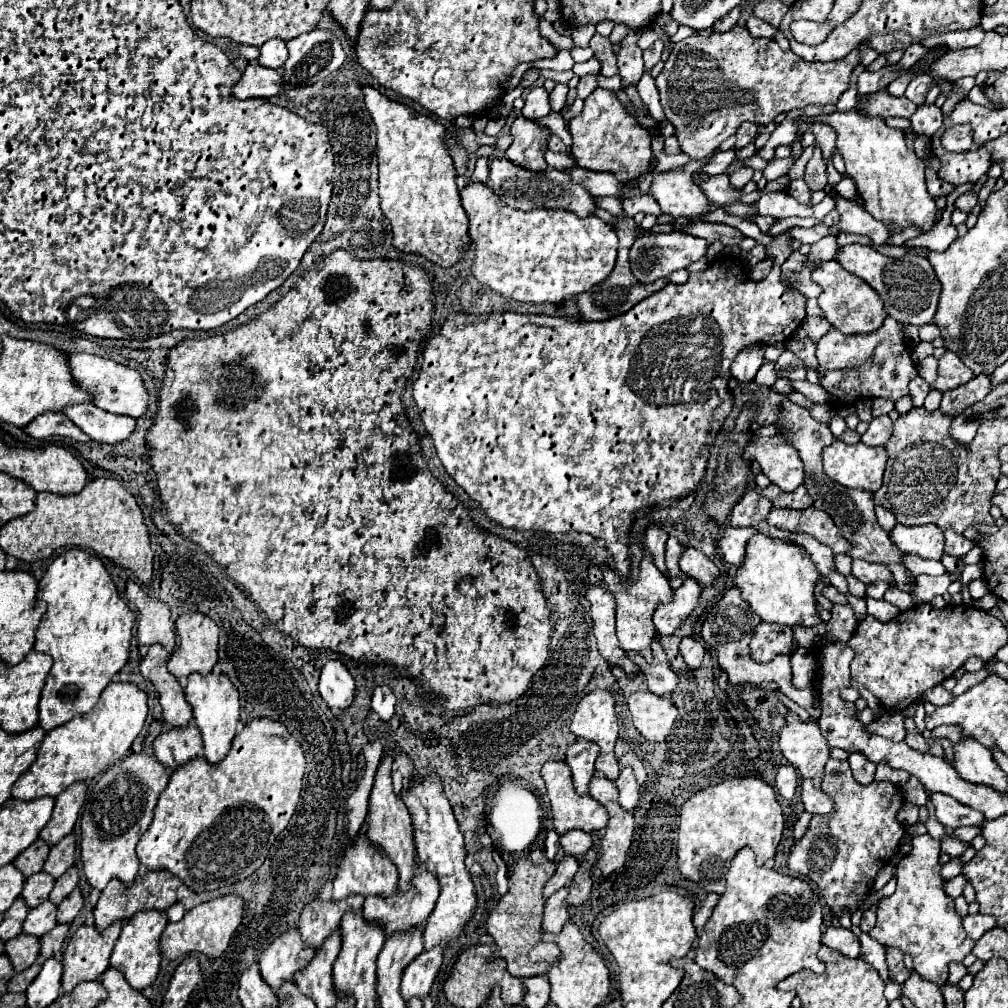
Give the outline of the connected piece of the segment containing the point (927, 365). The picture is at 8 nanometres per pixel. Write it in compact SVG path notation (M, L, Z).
M928 356L928 358L920 360L920 362L918 362L918 374L920 374L928 384L932 384L932 382L936 380L936 376L938 376L938 360L936 360L934 356Z

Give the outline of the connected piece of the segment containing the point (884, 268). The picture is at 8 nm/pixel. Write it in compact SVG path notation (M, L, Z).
M848 244L848 246L838 248L836 260L848 272L852 272L858 278L862 278L864 282L868 282L884 300L886 312L890 316L894 316L896 320L900 320L902 324L922 326L922 324L934 322L934 314L938 308L938 300L940 300L940 282L936 280L934 268L930 266L930 262L926 258L902 256L898 260L898 258L890 258L890 256L880 254L872 246Z

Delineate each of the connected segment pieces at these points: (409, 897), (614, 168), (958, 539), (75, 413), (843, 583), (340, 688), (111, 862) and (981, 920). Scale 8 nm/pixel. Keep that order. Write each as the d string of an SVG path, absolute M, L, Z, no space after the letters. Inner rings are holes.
M418 868L416 876L414 876L414 888L406 894L398 892L390 898L380 898L380 896L368 896L364 900L364 920L368 920L370 924L380 924L380 928L384 930L386 938L392 936L392 934L398 934L398 932L408 932L420 924L424 924L428 920L428 916L432 914L432 908L436 906L436 900L440 896L440 888L438 888L438 882L436 878L426 872L426 868Z
M596 88L584 100L582 114L570 120L570 132L574 140L570 152L576 158L578 166L582 168L616 172L620 180L640 178L650 168L650 160L652 160L650 130L638 124L638 120L620 104L616 92L612 90Z
M944 532L944 536L946 536L944 552L950 554L950 556L964 556L976 546L972 540L968 540L968 538L964 538L964 536L956 534L956 532Z
M74 404L66 408L64 414L94 442L104 442L104 444L124 442L136 428L134 418L104 412L94 404Z
M833 570L830 573L830 576L828 576L828 581L831 585L837 588L839 592L843 594L847 594L849 592L846 577L836 570Z
M328 660L322 668L318 692L330 708L348 708L354 700L356 680L340 660Z
M150 752L130 754L126 760L110 766L96 788L92 788L90 800L82 810L82 844L80 858L84 864L84 874L92 888L102 890L112 878L130 884L140 868L136 856L136 844L152 822L152 810L158 802L160 792L170 780L170 770L164 768Z
M976 914L976 916L966 916L964 920L962 920L962 924L964 924L964 930L968 932L968 936L972 938L972 940L978 940L984 932L988 932L988 930L992 930L994 926L996 926L996 918L992 918L992 916L984 916L984 914Z

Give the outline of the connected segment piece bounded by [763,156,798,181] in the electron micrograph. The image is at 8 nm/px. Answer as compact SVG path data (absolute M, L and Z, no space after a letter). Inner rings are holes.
M787 157L787 158L774 158L768 166L763 170L763 176L767 181L772 181L780 176L788 173L793 164L798 160L798 158Z

